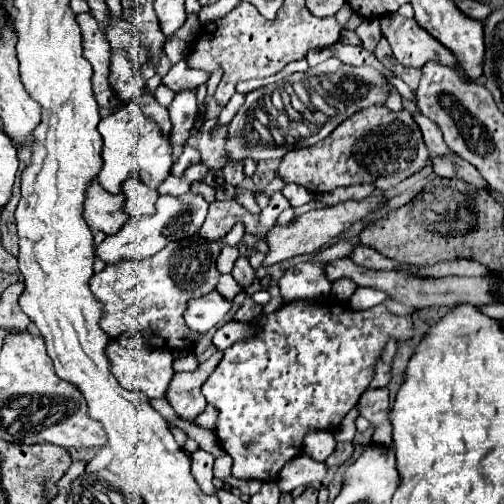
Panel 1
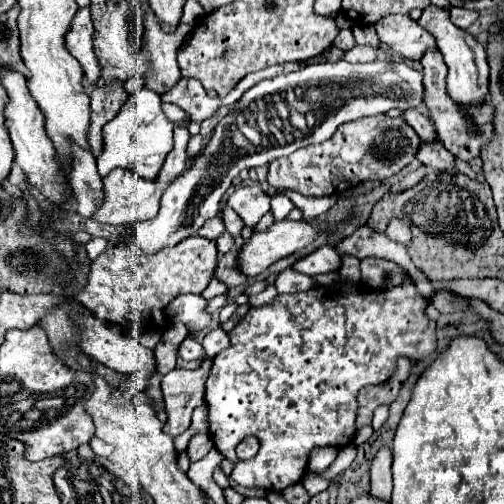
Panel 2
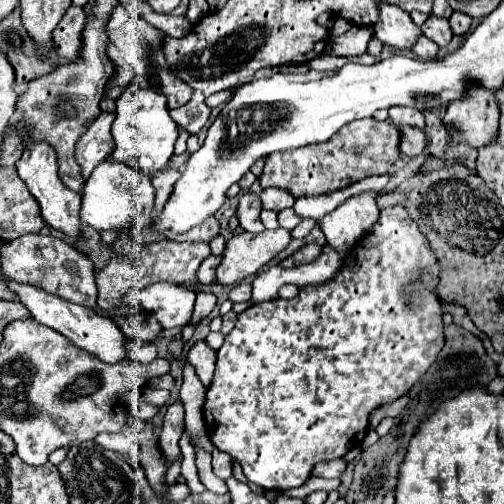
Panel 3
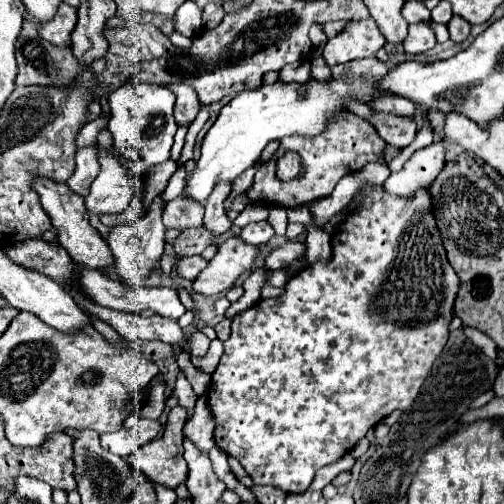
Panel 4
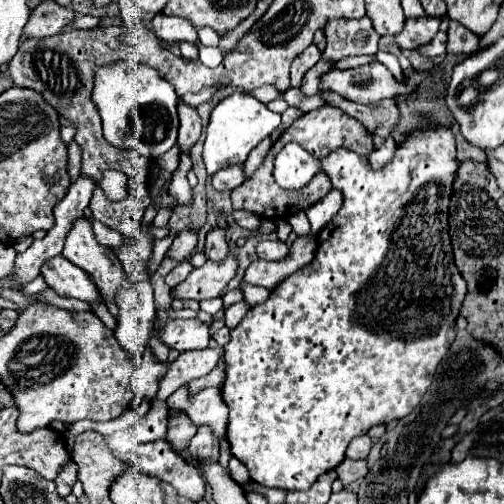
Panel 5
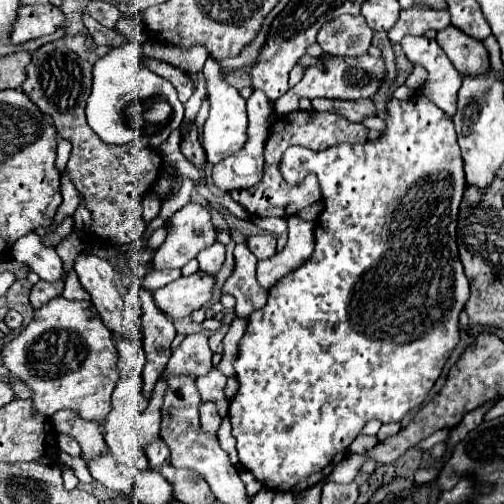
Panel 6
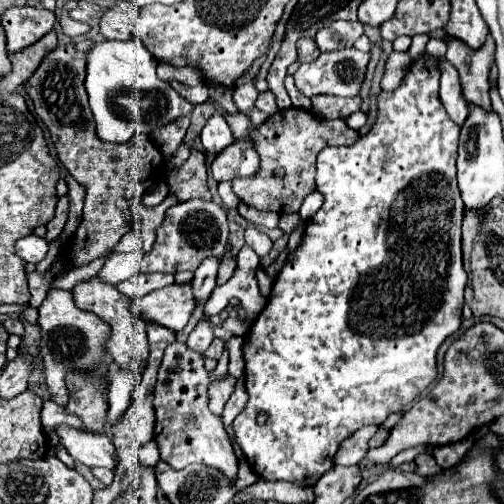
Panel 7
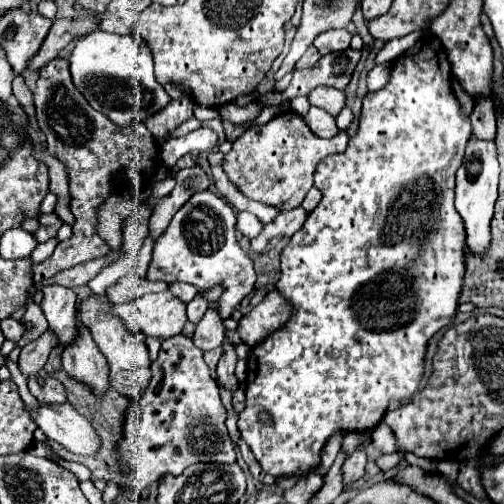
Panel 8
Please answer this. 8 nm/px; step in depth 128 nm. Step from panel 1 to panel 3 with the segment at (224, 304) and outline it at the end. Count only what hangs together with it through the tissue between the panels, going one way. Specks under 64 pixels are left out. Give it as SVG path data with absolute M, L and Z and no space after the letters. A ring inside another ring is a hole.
M156 282L144 288L132 288L122 296L124 304L144 308L164 328L184 326L194 310L196 294L170 282Z

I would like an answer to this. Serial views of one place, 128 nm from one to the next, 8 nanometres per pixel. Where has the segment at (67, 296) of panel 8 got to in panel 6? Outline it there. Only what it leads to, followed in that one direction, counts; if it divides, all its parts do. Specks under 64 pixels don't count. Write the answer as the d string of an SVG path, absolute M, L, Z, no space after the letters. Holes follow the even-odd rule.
M64 296L52 298L48 304L34 312L34 320L24 328L24 332L16 336L8 346L4 346L2 356L4 366L34 390L32 400L40 414L52 416L54 412L68 408L86 420L104 422L104 414L108 414L110 408L110 394L118 380L118 352L112 342L112 332L108 332L90 300L66 300Z

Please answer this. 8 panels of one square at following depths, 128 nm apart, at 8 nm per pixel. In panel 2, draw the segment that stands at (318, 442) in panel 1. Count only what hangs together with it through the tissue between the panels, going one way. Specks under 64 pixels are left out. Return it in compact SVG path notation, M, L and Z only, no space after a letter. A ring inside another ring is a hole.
M316 448L316 452L312 452L310 462L308 462L308 470L312 472L324 472L336 458L338 450L336 448Z

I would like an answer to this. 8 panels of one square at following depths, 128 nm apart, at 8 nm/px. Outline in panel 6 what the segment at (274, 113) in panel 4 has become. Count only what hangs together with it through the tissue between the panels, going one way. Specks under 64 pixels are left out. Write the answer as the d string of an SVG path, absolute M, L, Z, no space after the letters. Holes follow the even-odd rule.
M208 58L202 74L206 80L206 92L208 92L208 102L210 102L210 116L204 122L204 150L208 156L208 162L218 164L226 156L236 154L246 142L246 126L248 126L246 102L238 94L238 90L224 80L220 72L220 64L216 60Z

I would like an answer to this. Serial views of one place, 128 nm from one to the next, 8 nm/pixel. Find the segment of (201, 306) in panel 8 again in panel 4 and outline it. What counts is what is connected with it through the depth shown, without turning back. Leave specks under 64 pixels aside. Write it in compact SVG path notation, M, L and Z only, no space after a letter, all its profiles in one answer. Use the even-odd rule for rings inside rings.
M220 182L212 190L212 196L206 200L206 212L204 212L204 228L216 238L232 228L232 222L228 220L224 212L224 200L232 192L232 182Z

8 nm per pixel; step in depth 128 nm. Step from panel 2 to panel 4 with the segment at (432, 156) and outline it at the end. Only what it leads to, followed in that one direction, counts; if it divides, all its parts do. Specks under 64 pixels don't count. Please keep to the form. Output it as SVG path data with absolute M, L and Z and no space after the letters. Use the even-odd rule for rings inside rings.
M376 112L368 118L378 136L396 148L406 148L416 136L416 124L408 116L396 116L386 112Z

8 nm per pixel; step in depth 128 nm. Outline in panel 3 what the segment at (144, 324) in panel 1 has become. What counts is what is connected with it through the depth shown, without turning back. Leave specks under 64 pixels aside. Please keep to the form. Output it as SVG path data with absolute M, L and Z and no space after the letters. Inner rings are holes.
M162 240L158 244L152 244L144 250L144 256L140 260L134 260L134 256L116 256L110 260L108 266L102 268L102 272L98 274L96 278L96 284L98 284L98 306L102 310L116 310L120 308L120 296L130 290L130 288L144 288L152 282L160 282L160 280L166 280L166 282L174 282L174 284L180 284L184 282L184 286L194 286L198 280L196 280L196 268L202 264L202 260L210 256L210 248L206 242L170 242L170 240Z

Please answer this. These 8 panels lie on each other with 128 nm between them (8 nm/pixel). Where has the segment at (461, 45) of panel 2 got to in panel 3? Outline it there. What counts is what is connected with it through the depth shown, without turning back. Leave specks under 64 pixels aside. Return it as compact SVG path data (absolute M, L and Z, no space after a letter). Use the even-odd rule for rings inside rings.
M430 16L430 18L424 22L422 34L428 36L428 38L432 38L438 46L446 46L446 44L452 40L452 30L450 30L448 20L438 18L438 16ZM470 86L466 98L452 102L446 110L444 124L450 146L466 144L470 148L482 148L494 144L498 136L498 116L494 94L480 86Z

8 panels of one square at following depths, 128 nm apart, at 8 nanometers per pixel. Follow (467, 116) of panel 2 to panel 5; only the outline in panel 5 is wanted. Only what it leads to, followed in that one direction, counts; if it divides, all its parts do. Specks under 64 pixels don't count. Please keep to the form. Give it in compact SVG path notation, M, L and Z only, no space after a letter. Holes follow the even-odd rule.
M432 16L406 18L404 30L400 34L396 34L394 40L400 48L414 50L420 44L428 44L428 40L432 40L432 36L436 36L438 26L440 26L440 18L432 18Z

